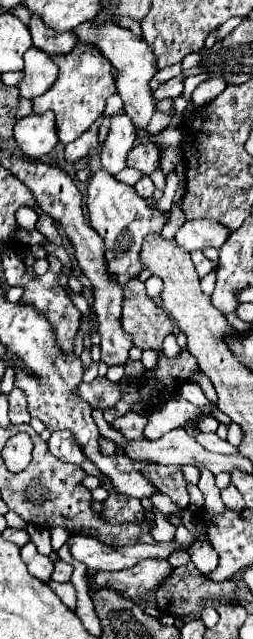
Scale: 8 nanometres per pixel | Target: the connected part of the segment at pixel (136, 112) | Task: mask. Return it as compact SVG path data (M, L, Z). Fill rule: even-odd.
M93 21L81 23L77 29L73 29L73 33L77 35L79 41L97 45L99 51L113 63L113 67L117 69L115 85L117 85L117 93L121 95L121 99L125 103L125 111L137 125L137 137L147 137L145 125L149 123L149 119L155 111L155 99L153 99L149 81L157 71L157 57L153 57L153 51L149 49L149 45L145 45L145 39L131 33L129 29L117 27L113 23L109 25L109 23L93 23Z

